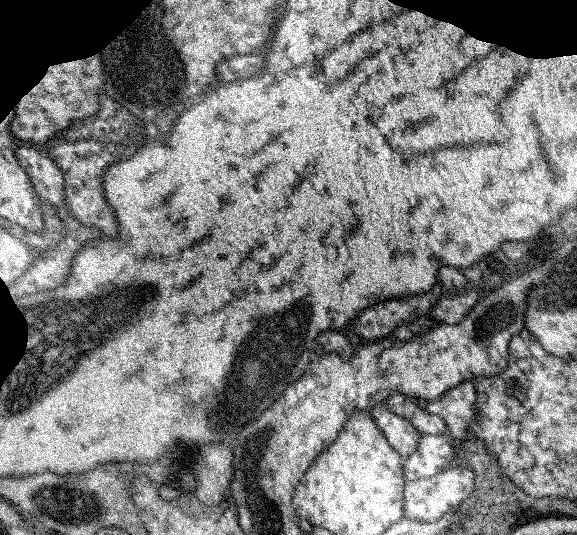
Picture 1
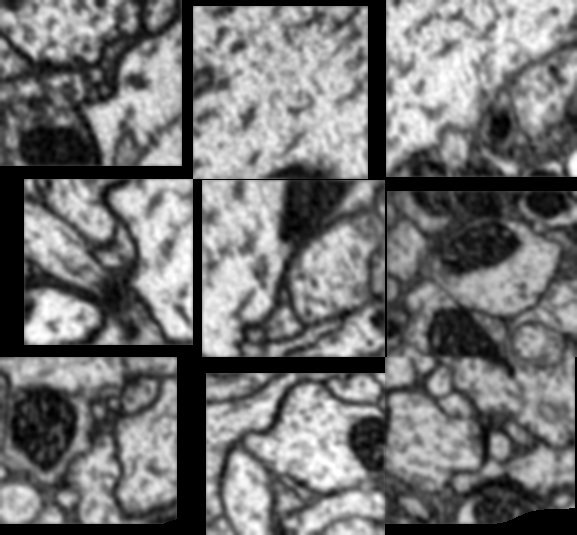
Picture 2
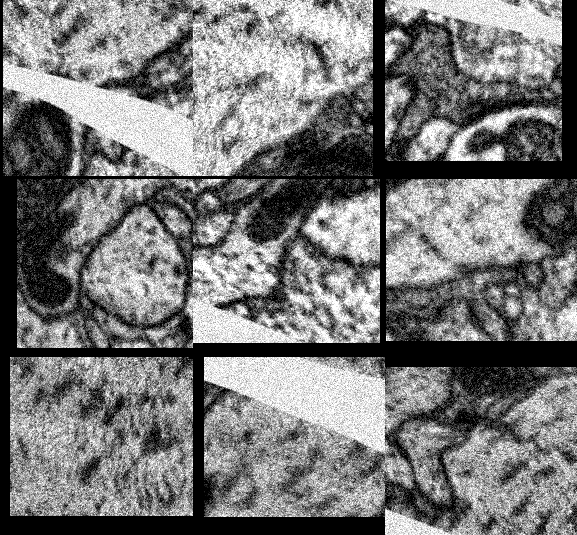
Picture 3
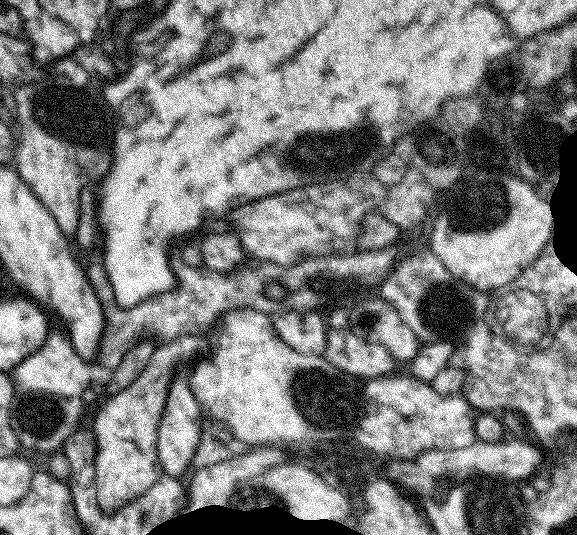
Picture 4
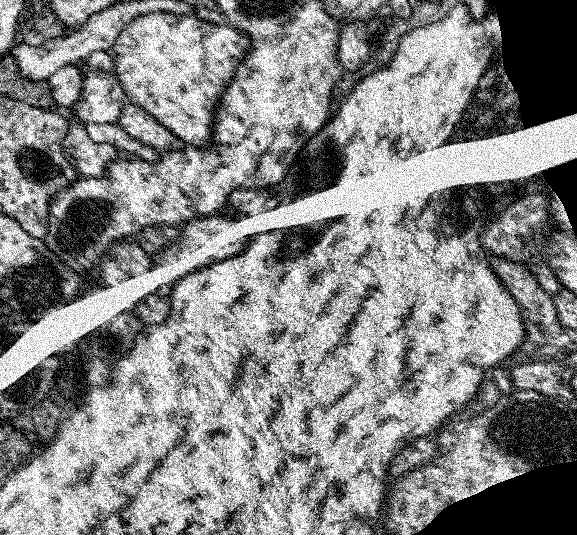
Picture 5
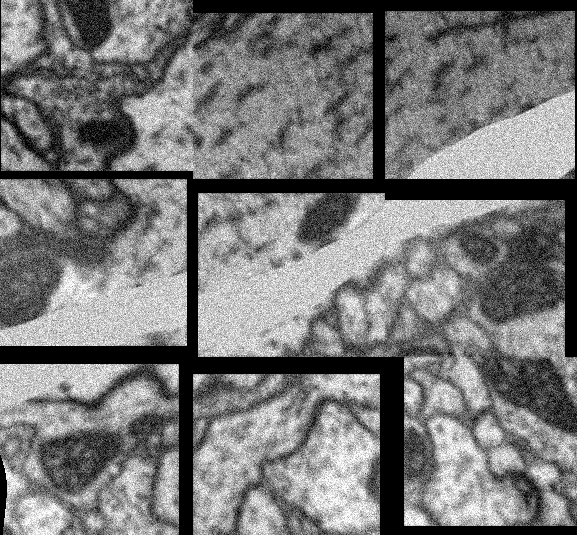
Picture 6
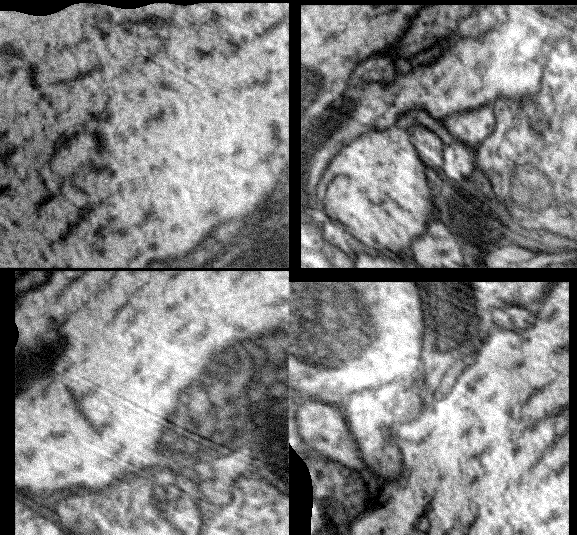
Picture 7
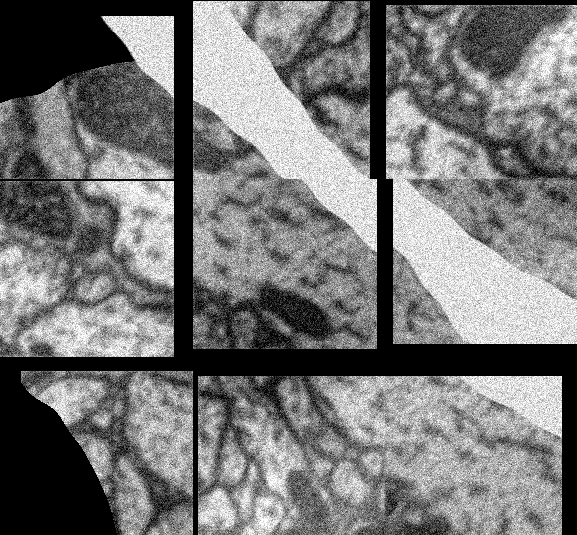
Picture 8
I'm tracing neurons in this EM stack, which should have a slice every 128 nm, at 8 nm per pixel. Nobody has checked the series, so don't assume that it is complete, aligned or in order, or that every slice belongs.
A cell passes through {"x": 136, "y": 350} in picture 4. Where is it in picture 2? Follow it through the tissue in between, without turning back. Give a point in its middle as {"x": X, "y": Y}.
{"x": 140, "y": 393}

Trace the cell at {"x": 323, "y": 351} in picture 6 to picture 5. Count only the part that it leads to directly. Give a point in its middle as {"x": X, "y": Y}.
{"x": 261, "y": 203}

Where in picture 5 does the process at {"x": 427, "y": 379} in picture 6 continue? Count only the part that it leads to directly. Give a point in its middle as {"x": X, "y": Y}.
{"x": 111, "y": 133}

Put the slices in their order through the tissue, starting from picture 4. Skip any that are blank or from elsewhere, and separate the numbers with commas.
4, 2, 6, 8, 5, 1, 3, 7

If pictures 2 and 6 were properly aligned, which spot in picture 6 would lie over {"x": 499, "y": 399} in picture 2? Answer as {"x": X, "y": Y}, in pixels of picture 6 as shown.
{"x": 563, "y": 453}

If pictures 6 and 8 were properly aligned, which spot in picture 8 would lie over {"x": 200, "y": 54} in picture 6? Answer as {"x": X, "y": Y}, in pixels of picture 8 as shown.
{"x": 488, "y": 169}

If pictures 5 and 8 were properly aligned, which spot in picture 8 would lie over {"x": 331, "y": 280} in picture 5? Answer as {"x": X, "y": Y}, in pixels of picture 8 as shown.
{"x": 317, "y": 272}

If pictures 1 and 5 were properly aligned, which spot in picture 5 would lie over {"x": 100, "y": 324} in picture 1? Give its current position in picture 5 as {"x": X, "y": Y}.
{"x": 470, "y": 134}

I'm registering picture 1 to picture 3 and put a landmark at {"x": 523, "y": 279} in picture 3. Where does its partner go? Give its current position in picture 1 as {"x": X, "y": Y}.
{"x": 176, "y": 483}

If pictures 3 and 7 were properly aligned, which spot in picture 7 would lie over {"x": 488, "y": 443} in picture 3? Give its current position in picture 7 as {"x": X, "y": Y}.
{"x": 444, "y": 421}

